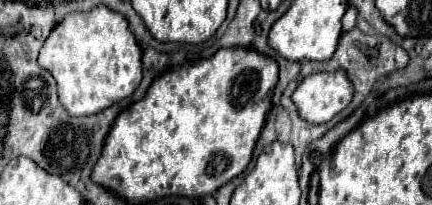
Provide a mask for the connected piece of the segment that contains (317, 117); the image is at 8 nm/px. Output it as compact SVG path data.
M318 71L308 75L292 95L298 113L308 123L326 123L352 101L352 81L344 73Z

